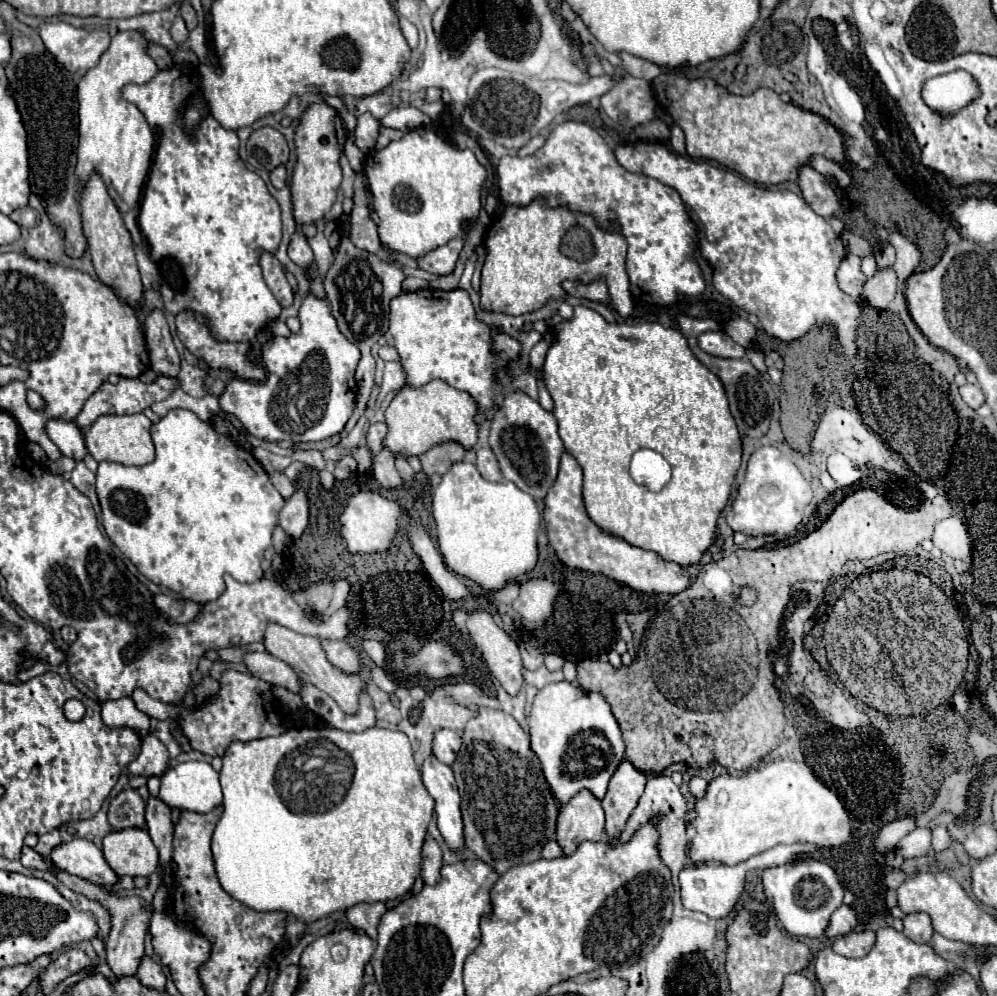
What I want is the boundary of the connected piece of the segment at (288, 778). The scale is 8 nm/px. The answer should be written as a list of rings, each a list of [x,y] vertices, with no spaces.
[[[292,728],[280,736],[260,738],[252,742],[234,742],[226,750],[222,762],[224,764],[220,770],[220,786],[224,792],[224,804],[222,804],[224,812],[212,836],[212,854],[214,854],[220,884],[232,898],[246,904],[252,910],[260,910],[260,912],[282,910],[310,924],[330,916],[332,912],[352,908],[360,902],[386,902],[410,892],[414,878],[420,872],[420,860],[422,860],[420,854],[422,854],[426,828],[434,812],[434,798],[428,794],[428,790],[422,784],[420,770],[412,758],[410,742],[404,732],[368,728],[360,734],[354,734],[354,732],[334,730],[334,728],[302,728],[302,730]]]

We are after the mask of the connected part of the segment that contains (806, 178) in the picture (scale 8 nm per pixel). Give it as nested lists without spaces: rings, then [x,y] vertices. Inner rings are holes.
[[[798,168],[798,186],[804,194],[804,200],[816,214],[828,218],[840,210],[840,196],[836,188],[830,184],[828,178],[818,174],[814,168]]]

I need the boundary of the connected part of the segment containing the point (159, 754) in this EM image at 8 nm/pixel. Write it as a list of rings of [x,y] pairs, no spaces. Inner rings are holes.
[[[152,734],[144,736],[142,752],[134,762],[126,766],[128,776],[162,776],[170,768],[170,756],[166,746]]]

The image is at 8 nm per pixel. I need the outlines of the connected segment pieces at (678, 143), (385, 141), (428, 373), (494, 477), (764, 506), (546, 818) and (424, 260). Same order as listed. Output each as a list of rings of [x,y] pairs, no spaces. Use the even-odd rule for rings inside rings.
[[[670,126],[670,146],[676,154],[686,156],[686,148],[684,148],[684,132],[680,130],[680,126]]]
[[[380,128],[380,136],[378,136],[378,142],[376,142],[376,150],[388,146],[390,142],[394,140],[400,140],[400,136],[404,136],[402,130],[392,130],[392,128]]]
[[[418,290],[396,296],[390,304],[386,342],[398,350],[410,386],[422,386],[440,378],[452,388],[468,392],[478,402],[478,424],[492,406],[492,398],[500,392],[494,372],[520,354],[520,344],[510,336],[498,334],[496,338],[490,338],[488,326],[476,318],[470,296],[464,290]]]
[[[488,446],[480,448],[476,452],[476,468],[482,474],[482,478],[486,478],[488,482],[500,482],[502,480],[502,472],[500,472],[498,460],[496,460],[494,452]]]
[[[774,446],[758,448],[746,466],[746,478],[738,488],[738,494],[732,502],[732,510],[726,516],[726,522],[734,532],[744,532],[748,536],[764,534],[792,534],[800,524],[806,506],[812,500],[810,482],[804,480],[800,470],[790,462],[788,456]]]
[[[482,708],[464,728],[462,748],[452,764],[452,772],[462,796],[466,848],[490,864],[498,874],[504,874],[516,864],[538,860],[542,846],[556,834],[558,806],[544,780],[540,762],[530,748],[530,736],[520,724],[502,710]],[[476,742],[500,744],[512,754],[482,754],[484,760],[478,762]],[[478,764],[482,764],[482,776],[478,776]]]
[[[454,238],[448,244],[444,244],[444,246],[432,250],[432,252],[428,252],[426,256],[422,256],[418,260],[418,264],[420,264],[422,270],[426,270],[430,274],[438,274],[438,276],[452,274],[462,246],[464,246],[464,240],[462,238]]]

